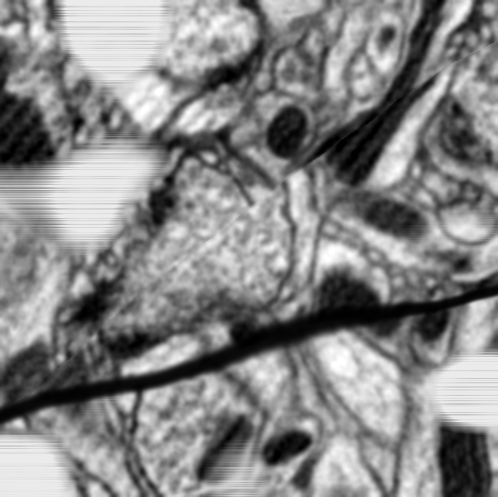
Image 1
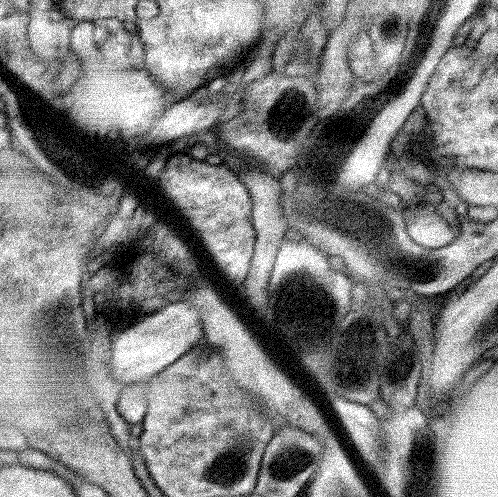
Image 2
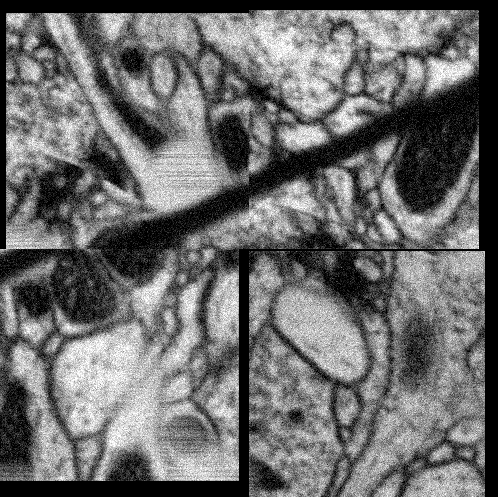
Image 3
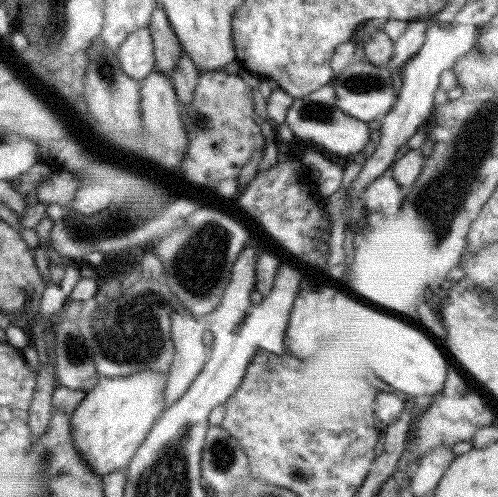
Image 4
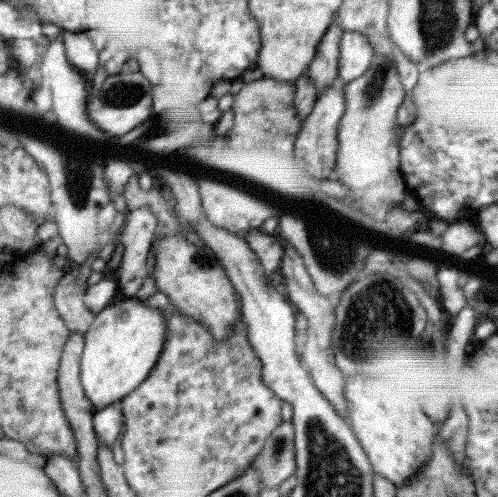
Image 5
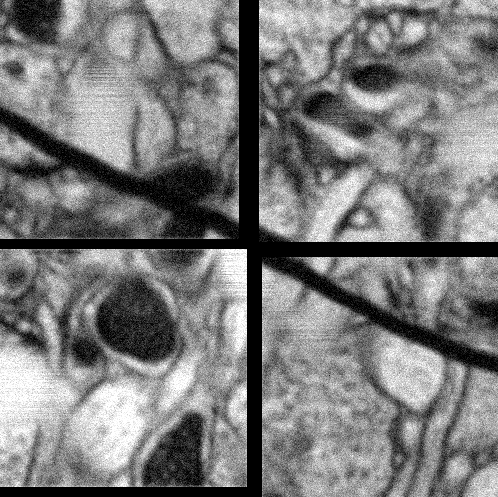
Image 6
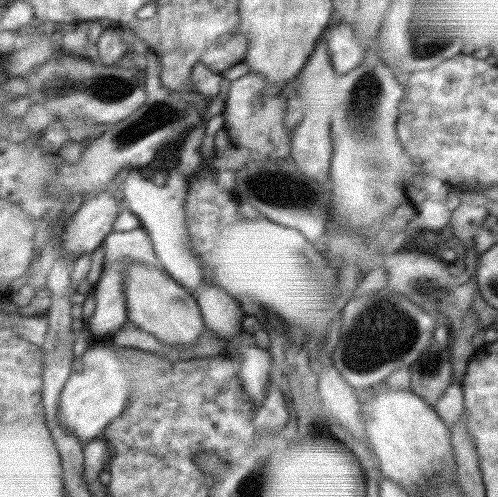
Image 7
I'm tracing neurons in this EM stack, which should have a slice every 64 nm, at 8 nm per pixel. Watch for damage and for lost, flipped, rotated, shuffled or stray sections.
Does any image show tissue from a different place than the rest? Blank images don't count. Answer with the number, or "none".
none

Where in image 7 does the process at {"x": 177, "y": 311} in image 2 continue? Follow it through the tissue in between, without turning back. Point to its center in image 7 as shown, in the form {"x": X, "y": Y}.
{"x": 98, "y": 389}

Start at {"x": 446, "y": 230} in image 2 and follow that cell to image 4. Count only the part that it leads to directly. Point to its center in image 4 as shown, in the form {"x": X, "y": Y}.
{"x": 96, "y": 196}

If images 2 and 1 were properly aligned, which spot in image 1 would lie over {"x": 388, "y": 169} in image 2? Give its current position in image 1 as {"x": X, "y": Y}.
{"x": 420, "y": 166}

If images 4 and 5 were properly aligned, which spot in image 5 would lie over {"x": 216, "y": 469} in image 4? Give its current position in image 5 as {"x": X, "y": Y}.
{"x": 282, "y": 469}

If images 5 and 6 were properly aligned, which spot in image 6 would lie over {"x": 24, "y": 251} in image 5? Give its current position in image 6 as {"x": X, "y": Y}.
{"x": 483, "y": 306}

